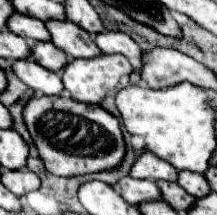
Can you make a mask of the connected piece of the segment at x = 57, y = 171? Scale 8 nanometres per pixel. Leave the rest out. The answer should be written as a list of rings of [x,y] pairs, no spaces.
[[[33,96],[23,110],[23,118],[47,172],[55,176],[71,178],[115,170],[125,158],[119,120],[97,104],[83,104],[63,96]]]

